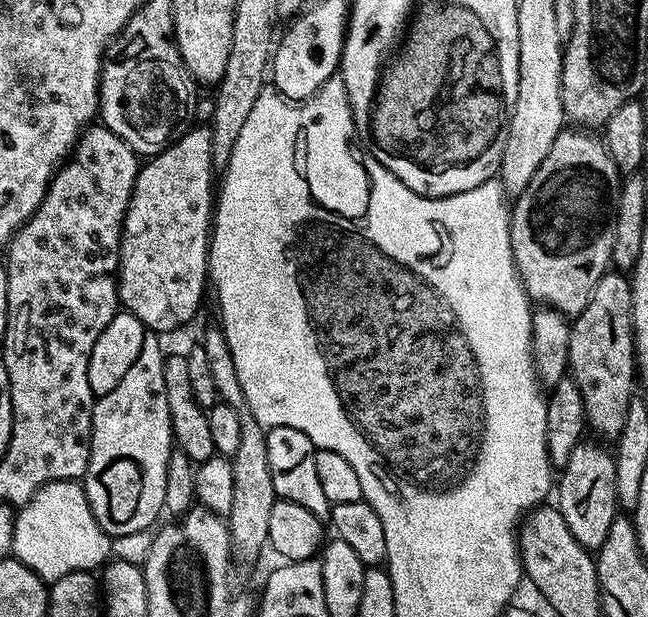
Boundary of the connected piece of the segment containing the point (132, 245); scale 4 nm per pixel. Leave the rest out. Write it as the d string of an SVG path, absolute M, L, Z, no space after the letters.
M208 126L191 128L141 167L120 235L120 270L116 282L120 304L123 311L134 314L142 321L145 329L156 334L172 332L190 323L204 300L204 288L206 292L210 284L208 246L214 219L212 130Z

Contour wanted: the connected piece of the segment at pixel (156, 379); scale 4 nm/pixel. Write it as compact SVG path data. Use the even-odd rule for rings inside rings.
M145 335L142 350L134 358L130 370L122 382L110 390L110 394L99 397L92 406L92 445L90 462L82 477L84 493L90 502L90 510L107 536L132 536L144 532L160 516L164 508L164 495L168 492L168 459L174 456L170 402L166 402L166 351L160 345L161 337Z

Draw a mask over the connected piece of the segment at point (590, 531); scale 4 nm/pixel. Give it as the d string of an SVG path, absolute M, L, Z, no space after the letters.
M581 442L570 454L570 462L558 476L558 492L560 488L560 501L558 507L562 518L566 518L566 526L570 526L570 534L578 538L578 542L586 549L599 550L602 542L606 542L606 534L610 534L610 526L616 520L618 515L618 505L616 503L616 487L614 486L614 470L616 469L616 458L611 451L603 448L605 445L588 444Z

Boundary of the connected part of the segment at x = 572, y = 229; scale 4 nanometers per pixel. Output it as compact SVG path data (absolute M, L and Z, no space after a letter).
M568 126L558 134L558 138L554 138L554 146L550 146L550 154L546 154L546 158L542 158L542 166L538 166L538 170L534 170L534 178L530 178L530 182L520 191L519 196L515 197L510 208L508 226L512 239L512 257L516 260L516 273L520 276L520 281L524 284L529 297L533 301L540 300L536 302L541 305L557 308L559 312L563 312L569 318L575 318L579 312L586 310L594 286L603 278L605 272L609 271L612 263L612 251L614 250L616 196L620 193L620 181L622 179L622 173L610 158L608 147L604 144L603 139L599 135L591 136L588 132L591 131L581 130L576 126Z

